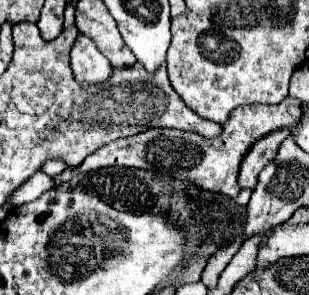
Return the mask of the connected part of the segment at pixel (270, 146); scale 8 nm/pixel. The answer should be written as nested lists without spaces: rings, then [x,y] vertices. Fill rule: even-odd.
[[[281,129],[281,131],[269,133],[267,137],[259,139],[251,147],[251,151],[245,155],[245,159],[241,163],[241,171],[239,171],[239,185],[241,185],[241,189],[251,189],[251,191],[255,189],[259,171],[275,159],[275,155],[279,151],[279,145],[287,137],[289,137],[289,131]]]

